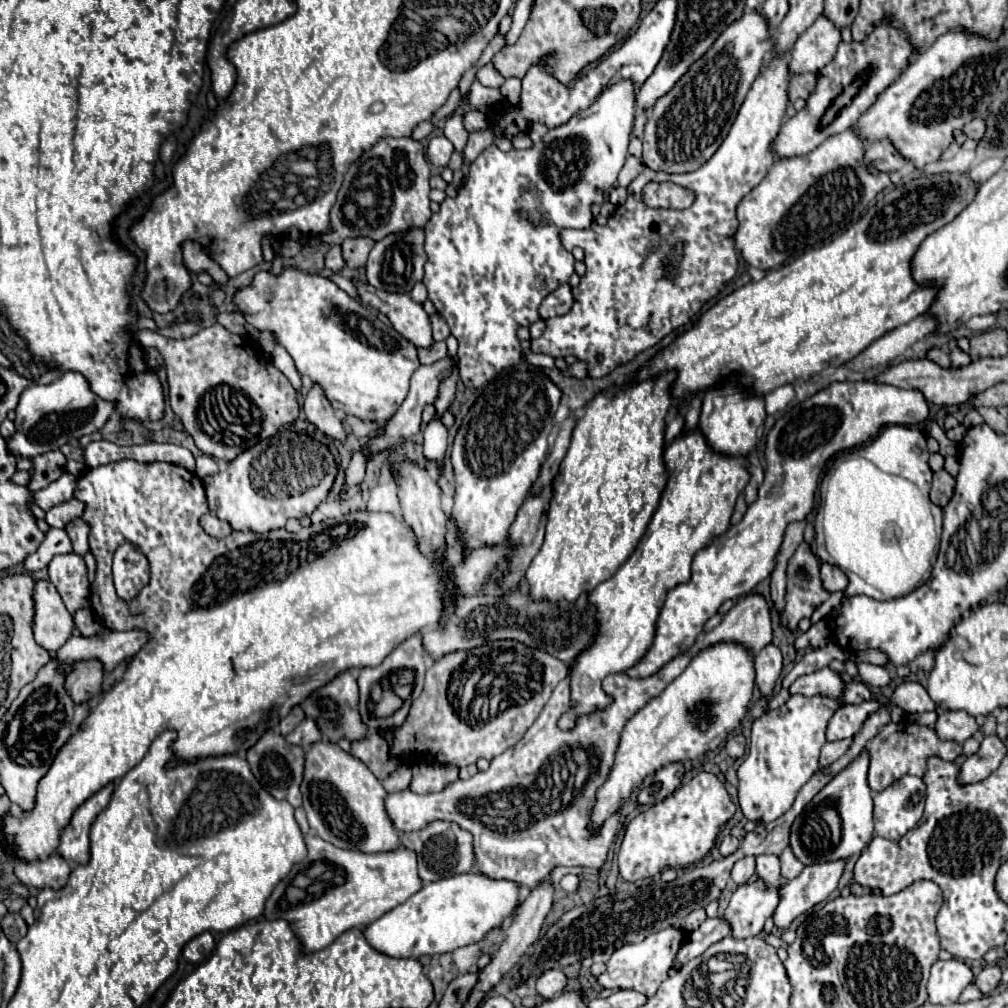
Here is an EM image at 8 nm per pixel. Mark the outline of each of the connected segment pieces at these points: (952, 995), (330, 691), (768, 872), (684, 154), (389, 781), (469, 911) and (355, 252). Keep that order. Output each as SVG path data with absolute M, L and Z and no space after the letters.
M959 958L937 960L931 968L927 992L931 1004L953 1004L973 982L973 970Z
M345 670L341 672L335 680L331 680L331 684L325 684L321 690L315 690L303 704L301 704L305 716L313 718L323 734L323 740L331 740L337 742L339 738L349 738L359 740L367 734L367 726L361 722L361 716L357 712L357 682L355 678Z
M775 854L757 856L757 876L763 878L767 886L779 886L779 882L781 882L779 856L775 856Z
M745 10L739 20L729 24L715 40L715 44L699 60L695 60L695 64L691 64L691 68L679 78L679 82L655 102L643 134L645 166L661 172L693 172L701 168L717 152L727 132L731 130L731 124L735 122L735 116L745 100L745 94L749 92L753 80L761 72L765 56L771 52L771 42L773 40L771 40L769 24L761 10L759 12Z
M399 766L393 774L389 774L383 780L383 788L387 792L397 792L397 790L407 790L411 786L411 768L409 766Z
M465 872L459 876L451 876L451 880L437 880L435 884L425 884L417 894L413 894L407 902L399 904L373 924L369 924L363 934L367 942L387 956L393 958L419 958L453 952L457 948L481 942L489 932L503 926L505 918L511 918L519 908L519 892L521 888L511 880L493 880L483 876L481 872Z
M359 236L359 238L347 238L343 240L341 248L343 248L343 256L347 260L349 268L359 268L367 264L369 252L375 246L375 240L367 238L367 236Z

